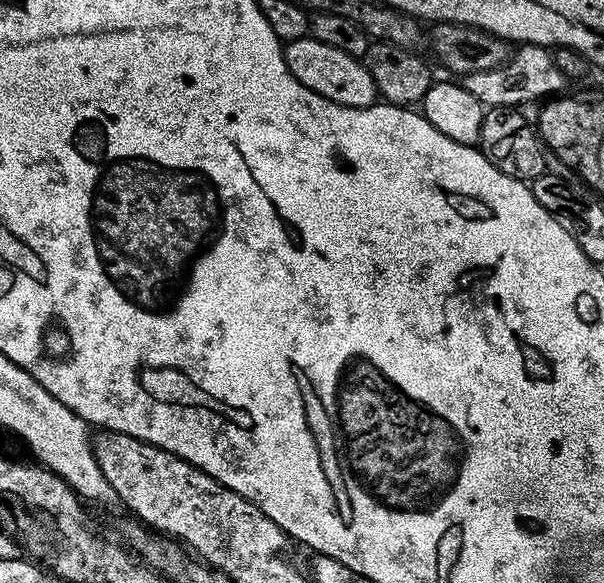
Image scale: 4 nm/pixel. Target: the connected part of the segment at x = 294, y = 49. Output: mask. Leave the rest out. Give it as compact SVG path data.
M305 37L287 44L284 48L284 60L298 77L306 89L326 97L343 107L370 107L377 102L378 90L374 77L370 75L357 56L350 53L342 53L342 49L334 49L334 45L326 45L322 41L311 37Z

